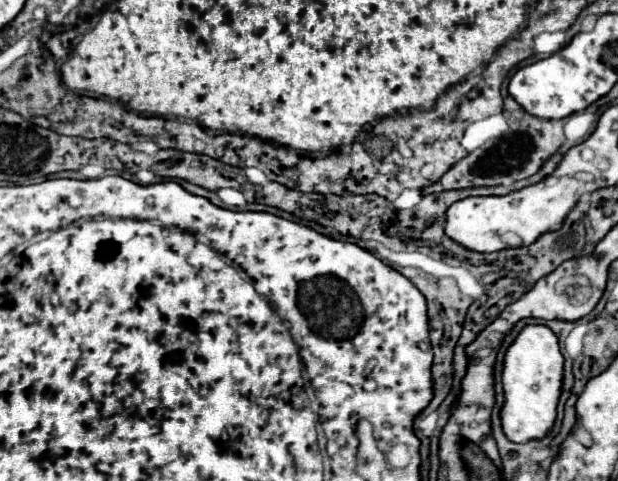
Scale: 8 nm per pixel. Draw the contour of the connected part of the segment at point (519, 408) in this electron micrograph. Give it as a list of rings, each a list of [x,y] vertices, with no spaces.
[[[527,324],[503,358],[503,392],[505,404],[501,408],[501,426],[511,442],[529,442],[543,438],[553,422],[555,408],[561,394],[563,380],[563,354],[557,344],[557,336],[545,324]]]

